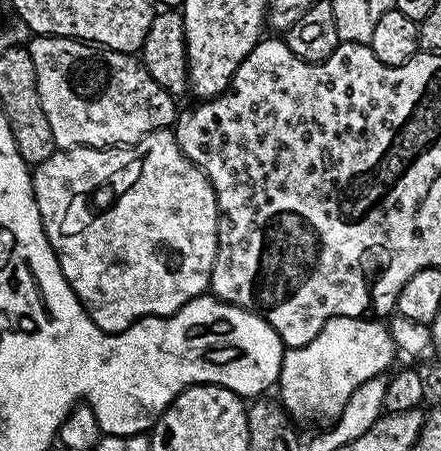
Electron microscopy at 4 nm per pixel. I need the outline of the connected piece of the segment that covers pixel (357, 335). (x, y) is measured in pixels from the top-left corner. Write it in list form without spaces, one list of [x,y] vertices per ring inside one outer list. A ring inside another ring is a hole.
[[[336,316],[324,324],[310,344],[286,355],[281,364],[280,403],[297,420],[303,417],[335,420],[353,390],[365,380],[382,375],[394,356],[397,349],[384,321],[365,316]]]

